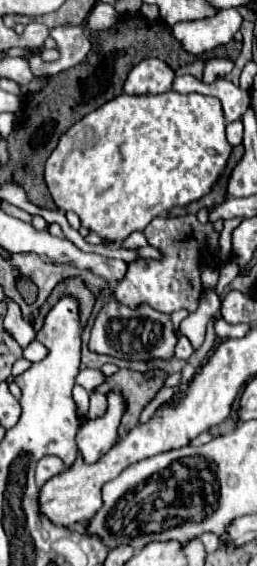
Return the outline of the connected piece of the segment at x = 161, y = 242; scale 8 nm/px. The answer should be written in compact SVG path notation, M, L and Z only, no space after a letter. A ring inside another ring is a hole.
M157 216L145 228L145 236L151 246L159 248L165 258L163 260L139 260L131 262L127 276L115 286L113 298L125 306L141 306L149 304L157 312L173 314L175 310L189 310L195 312L199 306L201 288L201 268L205 266L205 254L215 254L219 234L213 230L213 224L201 224L195 216L179 216L179 218L165 218ZM189 238L189 240L181 240Z

